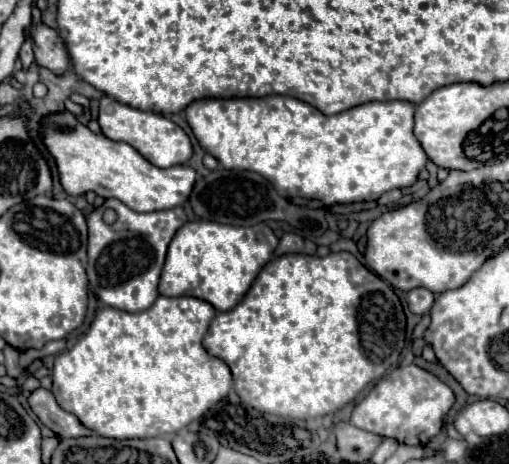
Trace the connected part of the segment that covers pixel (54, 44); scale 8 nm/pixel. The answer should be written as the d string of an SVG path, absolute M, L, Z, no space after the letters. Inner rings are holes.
M37 23L37 25L31 25L25 31L27 39L29 39L29 33L31 33L31 39L33 39L35 61L41 67L47 67L53 73L61 75L67 69L67 65L69 65L69 55L65 51L63 43L59 41L57 31L47 27L45 23Z

